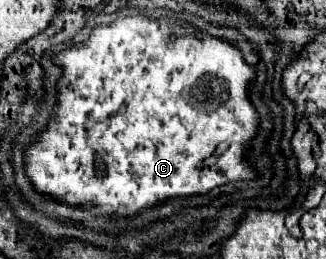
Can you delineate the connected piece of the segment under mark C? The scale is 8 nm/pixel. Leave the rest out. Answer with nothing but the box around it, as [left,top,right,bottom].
[26,17,258,215]

